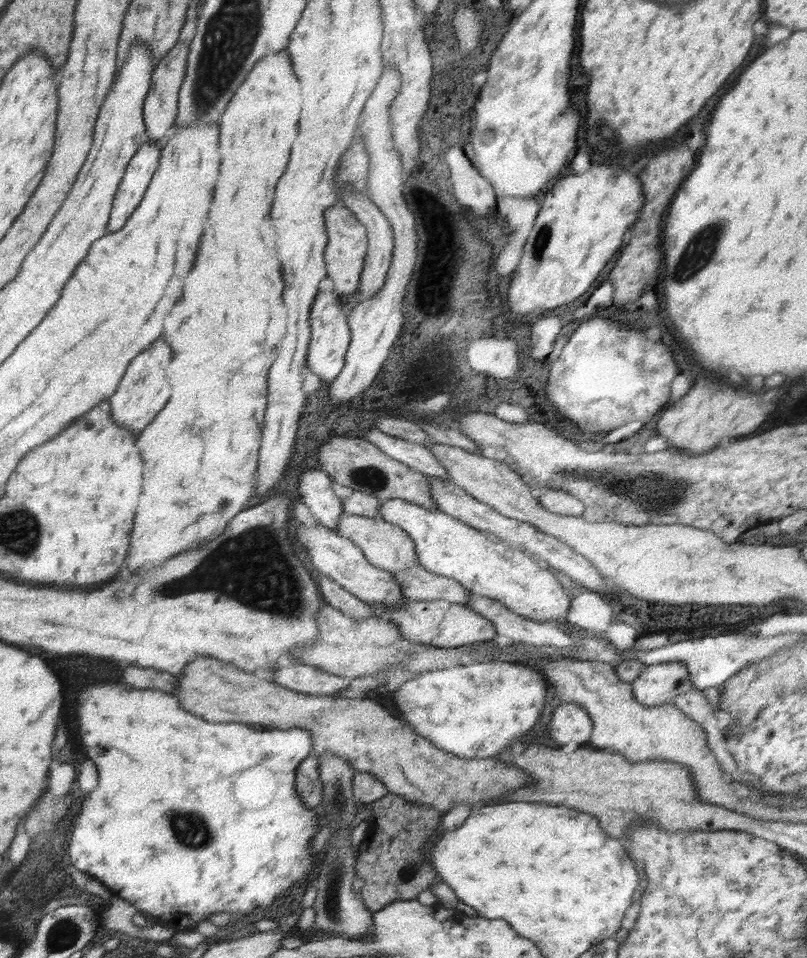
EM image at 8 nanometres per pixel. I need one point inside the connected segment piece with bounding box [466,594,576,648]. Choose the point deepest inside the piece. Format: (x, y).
(511, 627)

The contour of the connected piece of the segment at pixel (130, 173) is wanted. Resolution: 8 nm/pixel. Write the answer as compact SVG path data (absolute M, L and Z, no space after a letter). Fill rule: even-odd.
M148 140L131 158L111 208L111 220L107 224L109 233L122 229L139 208L140 201L146 196L152 177L158 169L162 144L163 141L159 143Z

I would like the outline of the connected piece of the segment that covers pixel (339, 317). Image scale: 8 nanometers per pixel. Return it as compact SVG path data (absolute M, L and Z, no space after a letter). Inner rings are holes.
M320 291L310 309L311 339L307 352L307 362L318 378L330 384L340 374L345 364L345 354L351 339L347 313L336 292Z

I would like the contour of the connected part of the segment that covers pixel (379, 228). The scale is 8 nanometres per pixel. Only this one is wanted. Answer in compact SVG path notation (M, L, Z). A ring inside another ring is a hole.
M350 189L340 190L339 204L346 206L350 210L360 223L366 227L368 235L367 252L363 264L363 269L361 272L361 277L359 278L358 294L362 296L363 300L370 300L374 298L374 294L378 294L378 290L384 286L386 282L386 274L388 274L388 268L392 260L392 252L394 246L394 235L391 224L384 216L384 213L366 196L356 196L356 194L350 194Z

